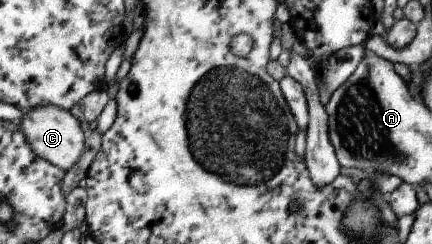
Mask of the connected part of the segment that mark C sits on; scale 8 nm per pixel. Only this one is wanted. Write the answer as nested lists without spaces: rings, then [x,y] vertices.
[[[54,105],[26,109],[22,112],[19,124],[25,143],[28,143],[31,151],[38,158],[49,162],[64,172],[77,162],[84,150],[87,136],[83,134],[80,123],[67,110]]]

